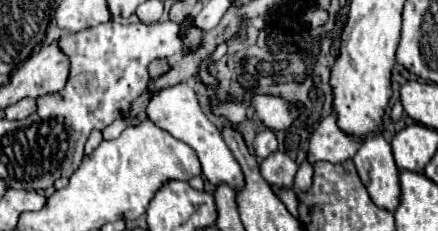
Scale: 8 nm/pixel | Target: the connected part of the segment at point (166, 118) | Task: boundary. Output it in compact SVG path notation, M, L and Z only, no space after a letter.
M178 83L174 87L158 91L152 97L152 101L148 103L146 113L158 127L168 131L172 137L188 143L198 153L198 159L202 163L202 171L206 171L206 179L212 185L228 183L228 187L232 187L234 191L240 191L240 187L244 187L244 175L240 171L240 165L236 163L230 147L224 143L218 127L202 111L198 97L196 97L194 89L188 87L188 83Z

